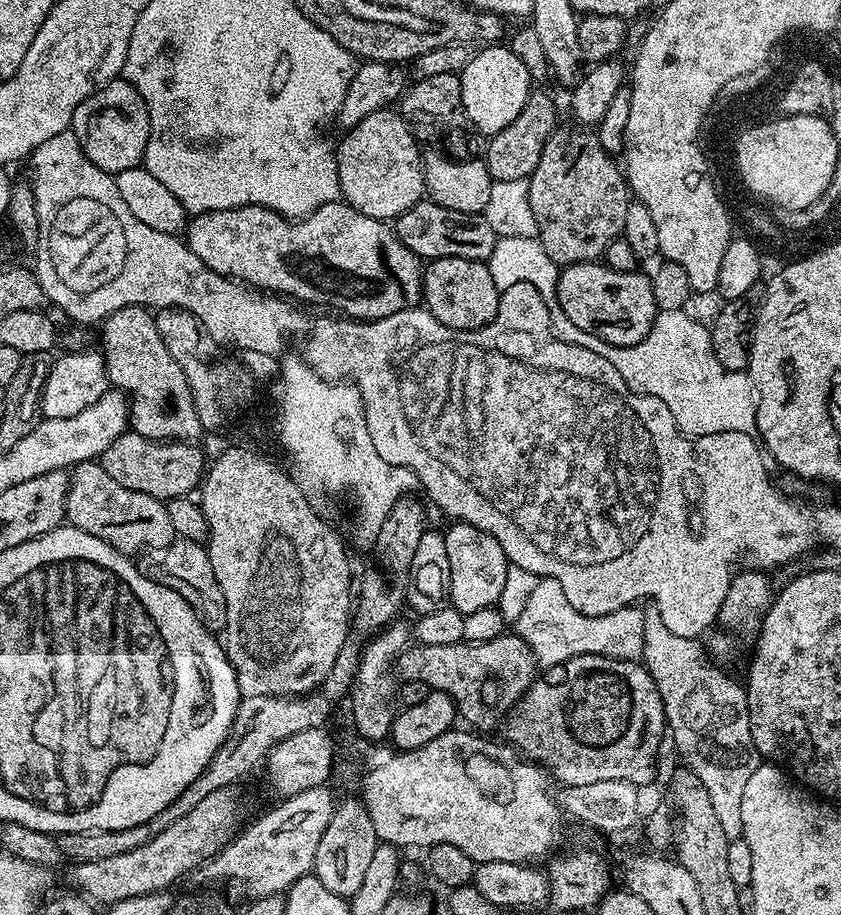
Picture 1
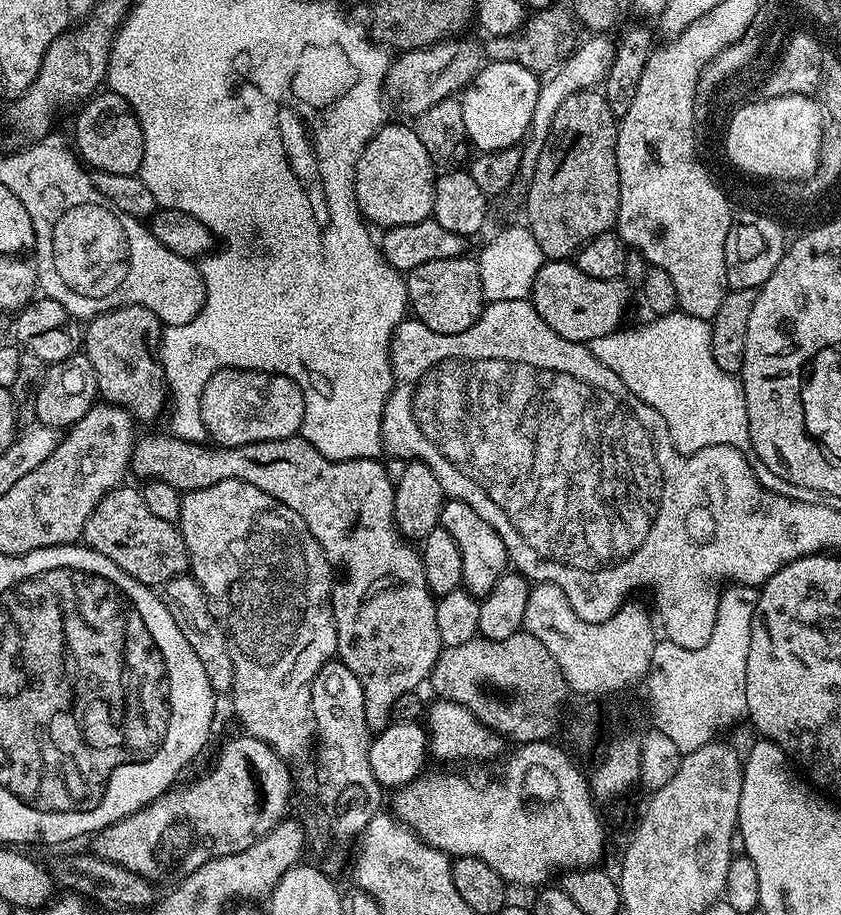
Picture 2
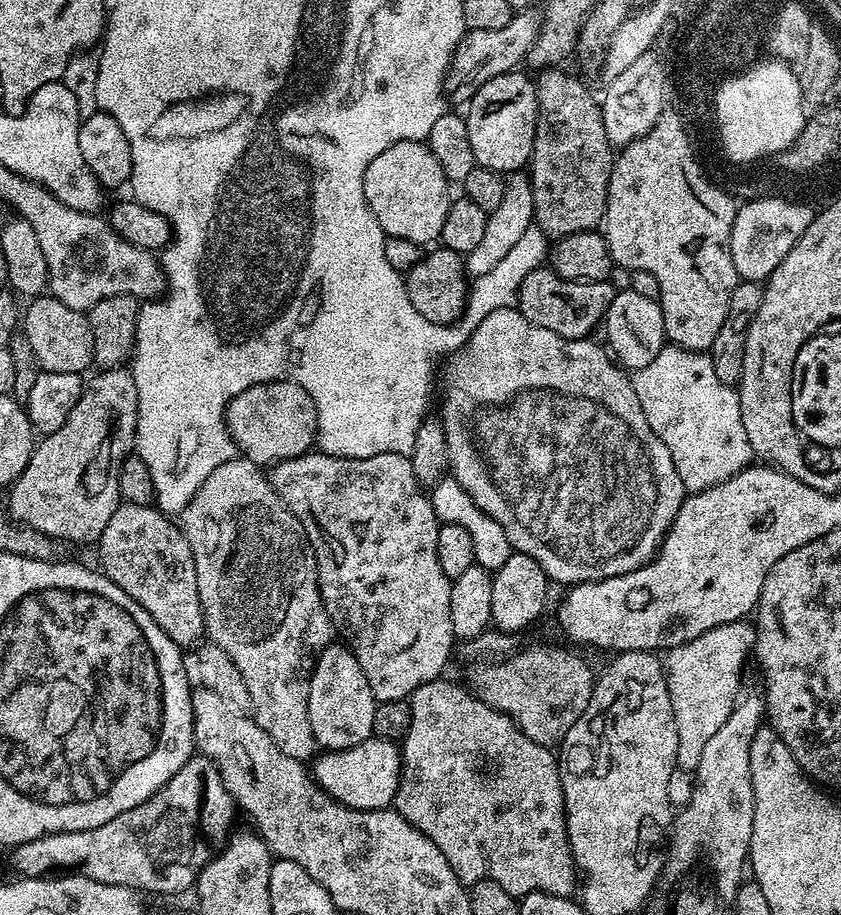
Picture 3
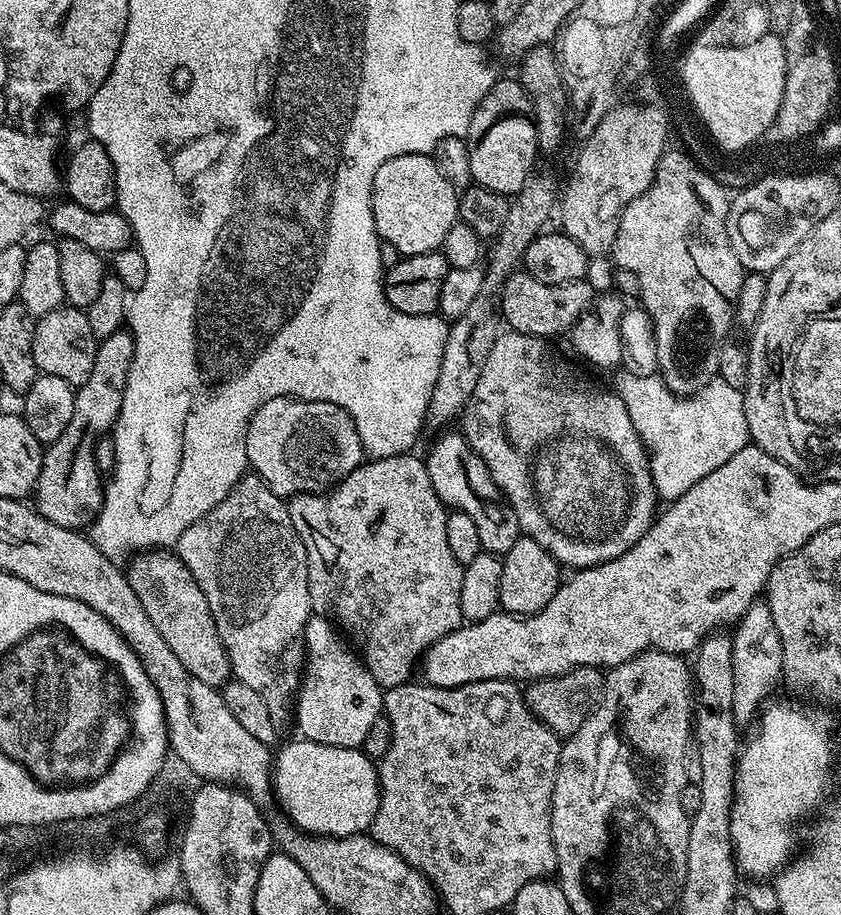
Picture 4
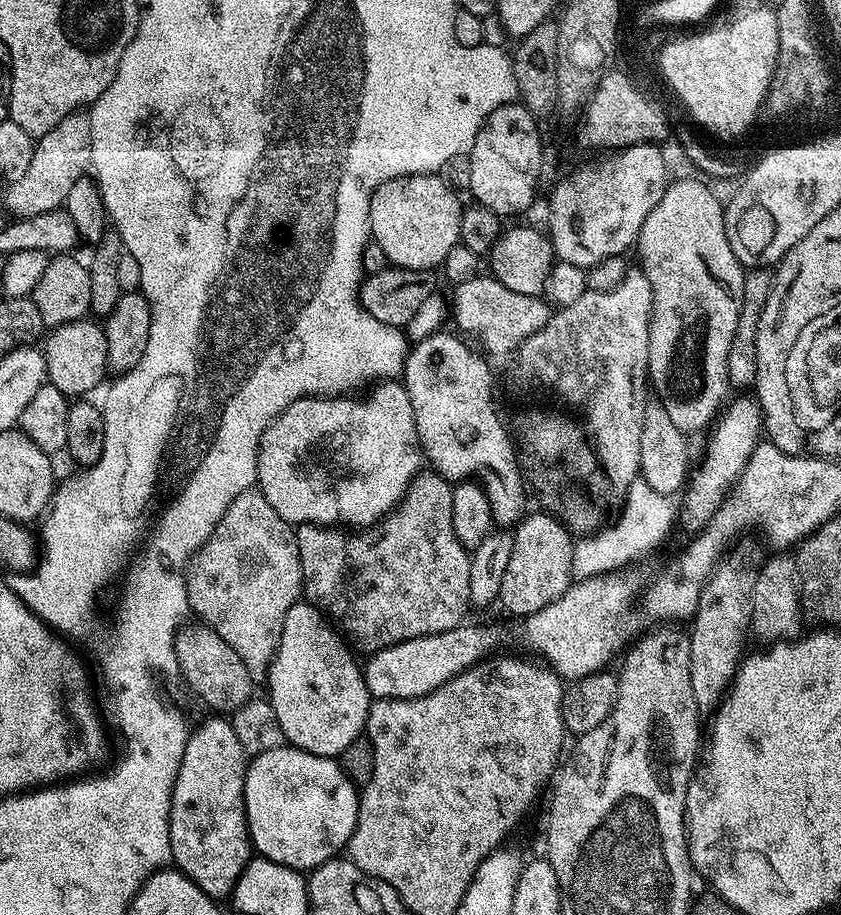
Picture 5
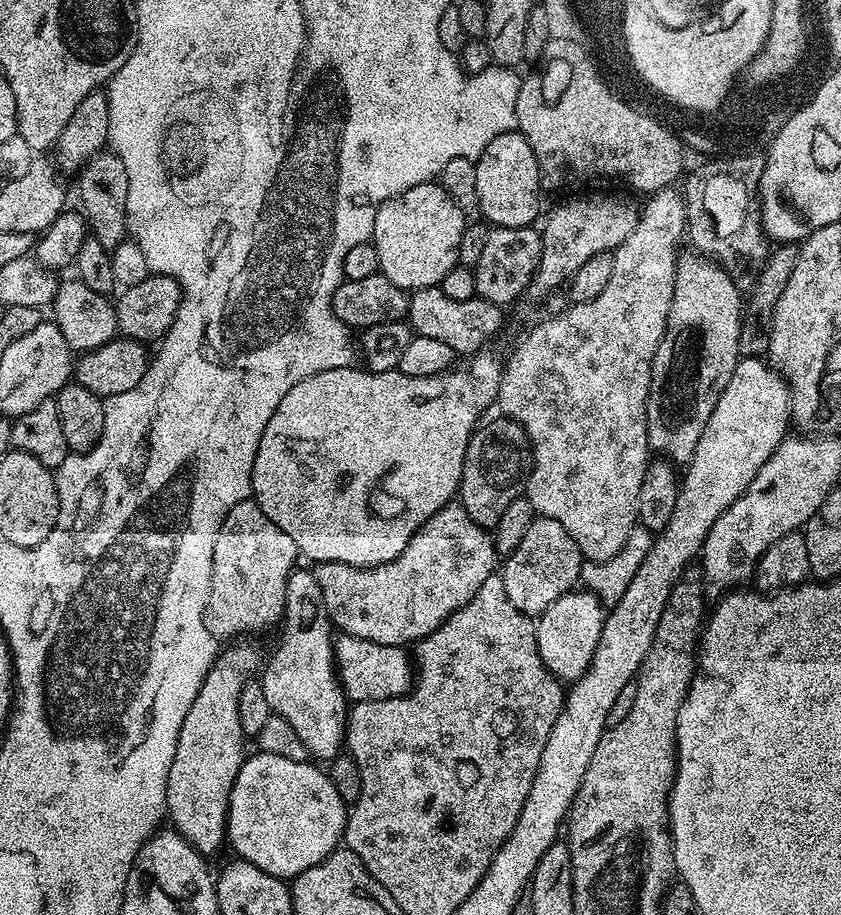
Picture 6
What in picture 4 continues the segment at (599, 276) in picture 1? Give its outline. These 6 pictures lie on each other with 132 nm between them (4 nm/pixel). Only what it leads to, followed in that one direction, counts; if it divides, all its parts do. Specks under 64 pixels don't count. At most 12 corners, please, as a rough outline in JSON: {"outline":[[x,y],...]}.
{"outline":[[512,271],[500,315],[553,338],[594,303],[586,279],[543,284]]}

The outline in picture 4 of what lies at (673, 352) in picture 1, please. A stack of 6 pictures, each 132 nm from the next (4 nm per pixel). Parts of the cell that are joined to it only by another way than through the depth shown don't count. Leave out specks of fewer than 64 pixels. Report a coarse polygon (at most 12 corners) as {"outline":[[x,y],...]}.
{"outline":[[628,374],[620,400],[661,501],[750,442],[743,391],[678,396]]}

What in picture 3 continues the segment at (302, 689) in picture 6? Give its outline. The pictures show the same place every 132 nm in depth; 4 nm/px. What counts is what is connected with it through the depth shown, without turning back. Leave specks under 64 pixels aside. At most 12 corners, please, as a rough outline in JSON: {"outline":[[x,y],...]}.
{"outline":[[343,643],[316,660],[310,730],[329,752],[373,735],[377,703]]}

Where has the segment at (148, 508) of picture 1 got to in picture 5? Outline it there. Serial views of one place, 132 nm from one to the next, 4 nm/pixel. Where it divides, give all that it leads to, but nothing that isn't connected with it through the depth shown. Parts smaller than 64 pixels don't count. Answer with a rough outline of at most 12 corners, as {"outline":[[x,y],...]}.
{"outline":[[207,626],[179,641],[179,673],[216,714],[253,699],[252,672]]}

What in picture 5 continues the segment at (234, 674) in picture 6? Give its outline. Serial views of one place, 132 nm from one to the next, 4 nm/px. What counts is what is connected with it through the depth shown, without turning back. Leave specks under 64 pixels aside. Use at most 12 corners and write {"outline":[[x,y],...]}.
{"outline":[[231,719],[191,729],[170,802],[172,864],[231,897],[254,856],[249,757]]}

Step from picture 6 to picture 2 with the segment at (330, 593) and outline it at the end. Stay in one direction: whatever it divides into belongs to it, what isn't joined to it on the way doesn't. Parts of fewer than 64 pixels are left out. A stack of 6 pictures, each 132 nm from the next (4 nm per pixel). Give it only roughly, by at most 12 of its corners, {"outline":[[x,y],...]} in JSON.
{"outline":[[297,434],[221,448],[141,435],[130,468],[290,506],[338,573],[336,656],[366,726],[442,651],[393,477]]}

